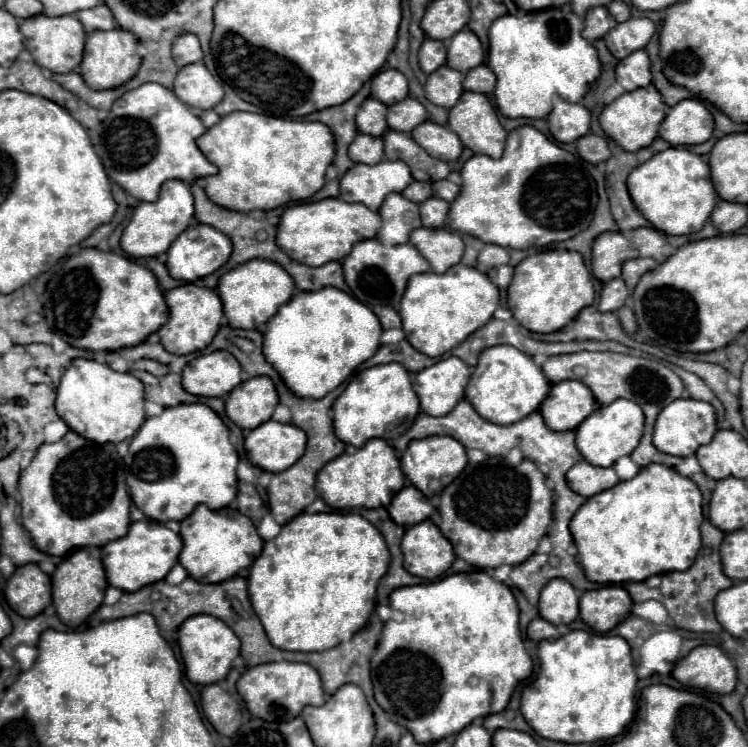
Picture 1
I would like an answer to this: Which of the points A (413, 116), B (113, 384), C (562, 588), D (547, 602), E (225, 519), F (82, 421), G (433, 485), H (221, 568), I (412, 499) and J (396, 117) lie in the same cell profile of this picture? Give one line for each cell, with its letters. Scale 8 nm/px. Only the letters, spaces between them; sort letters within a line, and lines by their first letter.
A J
B F
C D
E H
G
I

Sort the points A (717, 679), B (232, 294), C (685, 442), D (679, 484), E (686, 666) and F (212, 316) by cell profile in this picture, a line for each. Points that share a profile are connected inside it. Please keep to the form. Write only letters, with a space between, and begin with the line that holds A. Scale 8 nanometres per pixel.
A E
B
C
D
F

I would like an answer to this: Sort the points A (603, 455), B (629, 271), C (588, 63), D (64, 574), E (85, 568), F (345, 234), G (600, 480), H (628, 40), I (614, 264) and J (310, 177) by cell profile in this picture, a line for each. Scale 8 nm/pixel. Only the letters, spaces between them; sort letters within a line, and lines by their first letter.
A
B
C
D E
F
G
H
I
J

